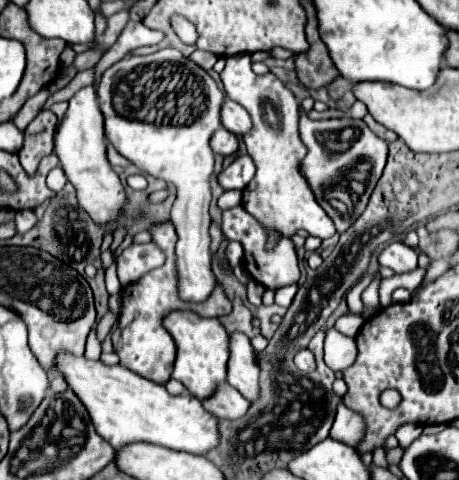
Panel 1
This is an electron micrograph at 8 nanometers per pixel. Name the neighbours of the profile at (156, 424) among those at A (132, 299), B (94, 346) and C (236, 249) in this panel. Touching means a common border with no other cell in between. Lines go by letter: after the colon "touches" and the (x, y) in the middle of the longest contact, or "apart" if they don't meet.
A: touches (140, 375)
B: touches (90, 358)
C: apart

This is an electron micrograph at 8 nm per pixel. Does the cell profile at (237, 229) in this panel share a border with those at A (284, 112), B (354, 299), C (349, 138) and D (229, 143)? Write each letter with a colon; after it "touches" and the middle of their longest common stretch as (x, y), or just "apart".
A: touches (263, 229)
B: apart
C: apart
D: apart

